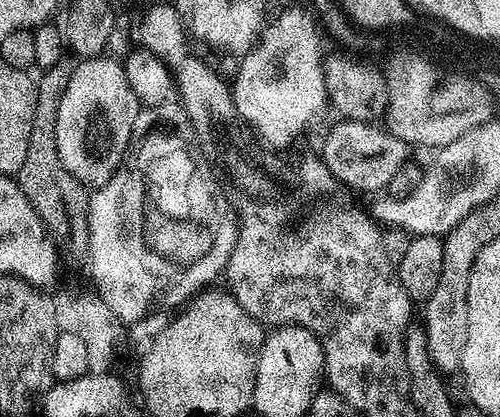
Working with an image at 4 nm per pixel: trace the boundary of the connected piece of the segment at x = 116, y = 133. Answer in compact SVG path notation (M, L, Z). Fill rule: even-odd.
M97 56L95 58L86 58L77 61L72 68L70 76L70 84L66 84L66 92L62 92L62 100L58 104L58 124L56 131L58 132L58 156L62 156L62 164L66 164L66 172L70 172L70 176L74 176L84 186L95 188L106 184L114 176L114 172L121 169L124 158L124 153L130 150L132 146L132 129L134 128L134 120L140 115L142 107L140 101L134 96L134 92L130 88L130 84L126 84L126 72L123 65L115 57L112 56Z

